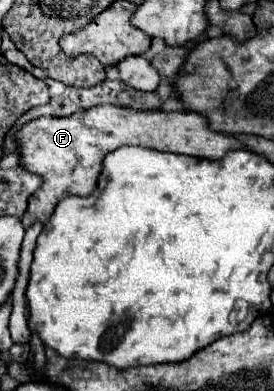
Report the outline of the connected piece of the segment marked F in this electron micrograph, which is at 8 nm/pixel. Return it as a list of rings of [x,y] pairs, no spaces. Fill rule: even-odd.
[[[95,106],[69,118],[37,118],[17,132],[21,146],[21,164],[43,178],[43,186],[31,196],[23,224],[29,228],[35,220],[47,222],[55,204],[63,196],[89,196],[99,182],[103,158],[121,146],[147,146],[161,152],[187,154],[195,158],[221,160],[229,150],[245,150],[247,146],[235,136],[209,128],[205,116],[197,112],[161,112],[133,110],[119,106]]]

